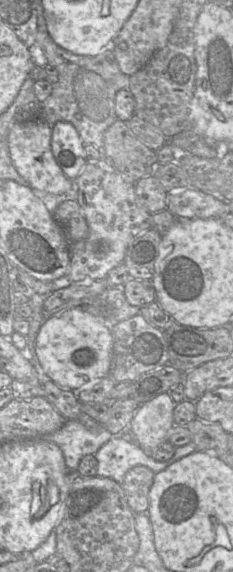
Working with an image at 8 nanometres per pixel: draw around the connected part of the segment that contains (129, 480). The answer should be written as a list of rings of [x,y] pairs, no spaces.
[[[138,465],[125,474],[122,489],[128,506],[134,514],[147,513],[149,507],[149,490],[155,473],[148,467]]]

